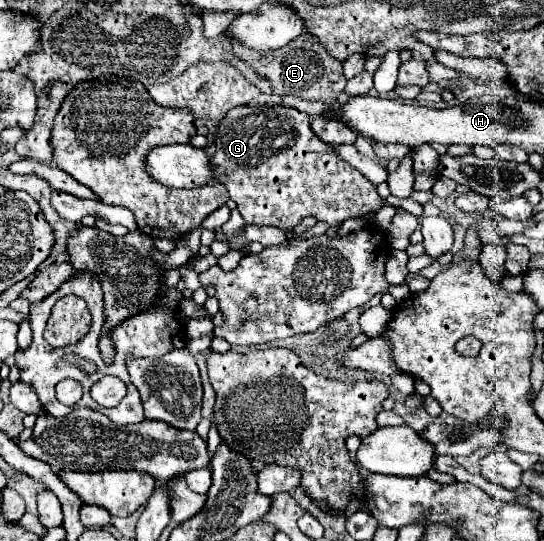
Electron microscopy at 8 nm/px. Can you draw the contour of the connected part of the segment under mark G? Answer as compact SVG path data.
M240 105L230 109L216 127L216 141L210 163L216 169L216 179L228 189L230 199L236 201L246 225L272 225L282 231L294 231L294 227L304 217L314 217L316 221L334 227L346 219L376 213L386 205L386 199L378 195L374 183L370 183L358 169L340 159L332 145L320 141L312 133L308 113L292 107Z

